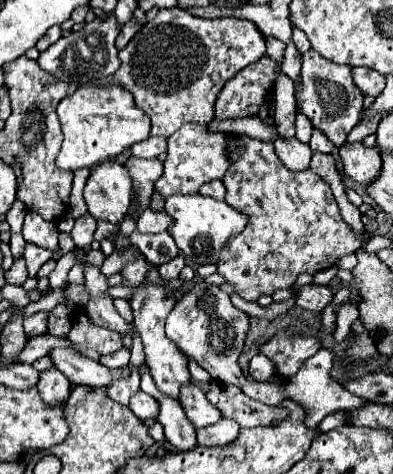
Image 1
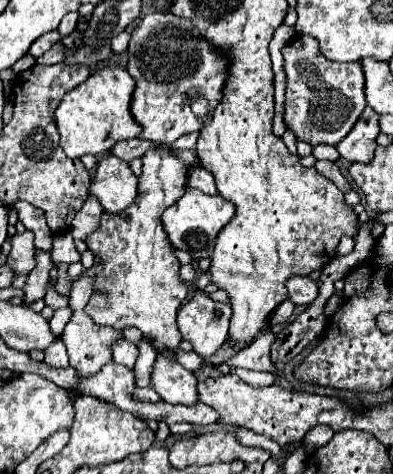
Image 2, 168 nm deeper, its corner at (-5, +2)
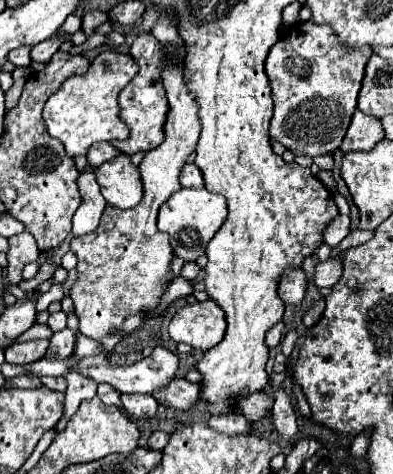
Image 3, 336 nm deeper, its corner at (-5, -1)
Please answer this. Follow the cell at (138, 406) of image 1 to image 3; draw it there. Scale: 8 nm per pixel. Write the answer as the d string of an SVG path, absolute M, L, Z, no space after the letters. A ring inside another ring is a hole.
M121 395L121 405L135 419L151 419L157 411L157 401L151 395Z

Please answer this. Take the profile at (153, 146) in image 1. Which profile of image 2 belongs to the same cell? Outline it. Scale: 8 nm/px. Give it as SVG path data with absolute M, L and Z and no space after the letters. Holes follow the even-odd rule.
M133 138L133 140L121 140L113 146L111 152L115 152L115 156L119 156L125 162L131 162L135 158L143 158L145 152L155 150L163 144L153 144L151 140L141 140L141 138Z

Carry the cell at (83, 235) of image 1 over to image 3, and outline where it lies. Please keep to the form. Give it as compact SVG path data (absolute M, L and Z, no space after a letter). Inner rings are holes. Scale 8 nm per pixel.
M83 171L77 179L77 187L81 193L81 205L73 215L73 235L75 237L95 231L99 225L99 217L107 205L99 191L93 171Z

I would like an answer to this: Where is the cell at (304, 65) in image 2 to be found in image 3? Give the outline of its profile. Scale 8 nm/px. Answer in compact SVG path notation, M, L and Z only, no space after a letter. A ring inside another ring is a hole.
M311 21L293 25L271 47L265 61L275 105L269 131L271 139L295 155L305 153L315 157L337 151L351 115L357 109L363 71L371 55L371 47L357 47L353 51L341 47L341 43L337 43L337 35L333 35L333 27Z

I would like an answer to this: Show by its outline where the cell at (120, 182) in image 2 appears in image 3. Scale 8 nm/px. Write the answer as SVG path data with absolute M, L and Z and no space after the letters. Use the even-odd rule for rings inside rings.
M119 155L95 169L101 195L107 203L119 209L135 207L143 197L143 183L139 169L131 163L129 155Z

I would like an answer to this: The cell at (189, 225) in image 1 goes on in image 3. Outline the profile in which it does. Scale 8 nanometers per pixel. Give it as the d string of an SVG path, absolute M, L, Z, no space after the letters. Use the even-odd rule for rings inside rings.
M179 189L171 195L169 201L165 201L159 207L157 227L159 231L169 233L171 247L177 257L183 257L187 261L195 261L197 257L205 255L205 245L213 237L213 233L223 225L227 219L227 205L223 195L209 193L207 189Z

